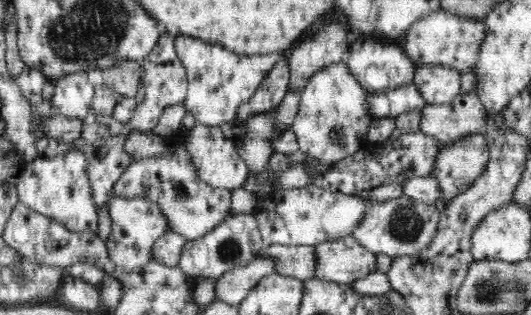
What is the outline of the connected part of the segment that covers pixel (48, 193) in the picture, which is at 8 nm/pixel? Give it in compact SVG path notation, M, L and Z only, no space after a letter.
M77 149L68 150L54 158L37 158L26 165L19 178L18 201L42 213L49 219L58 221L73 233L90 231L97 233L98 211L92 201L92 190L86 169L84 153Z

